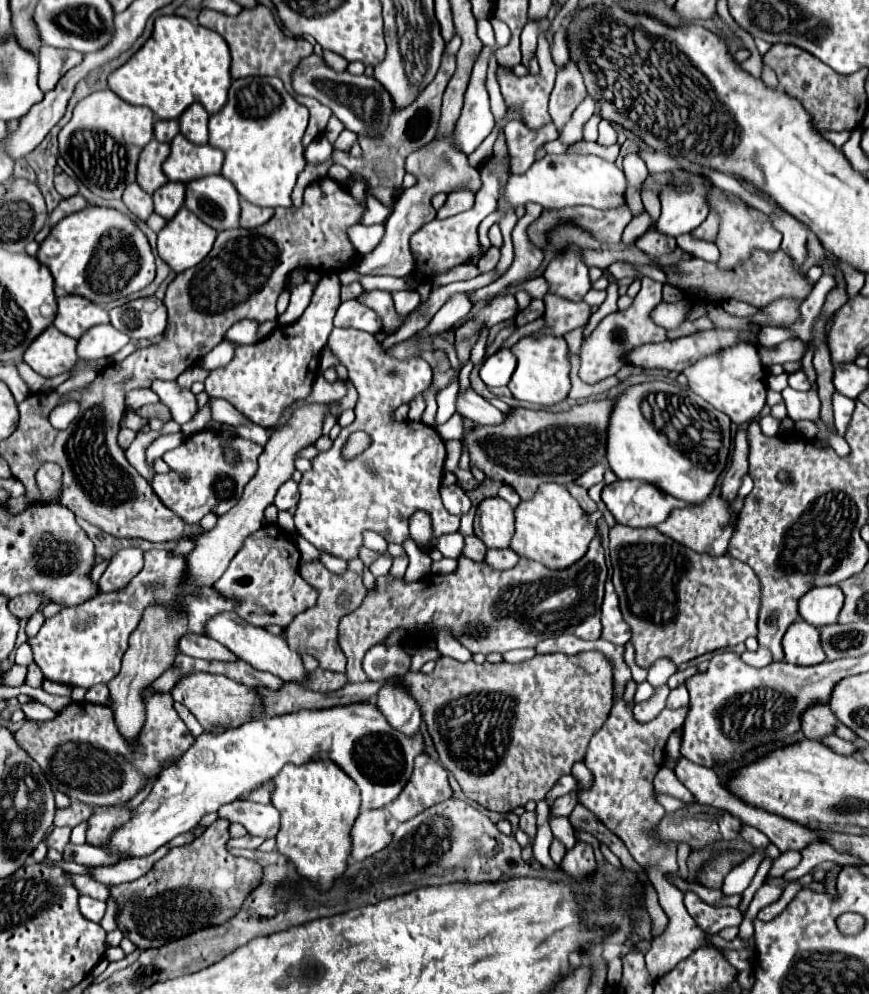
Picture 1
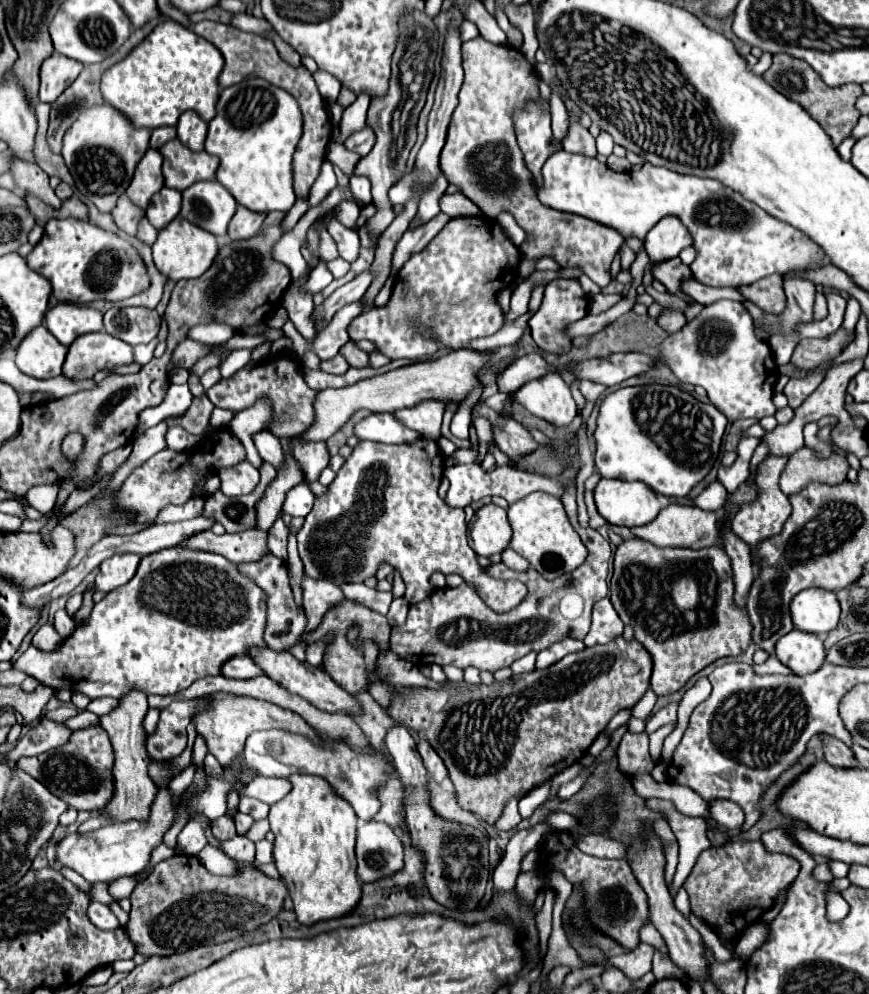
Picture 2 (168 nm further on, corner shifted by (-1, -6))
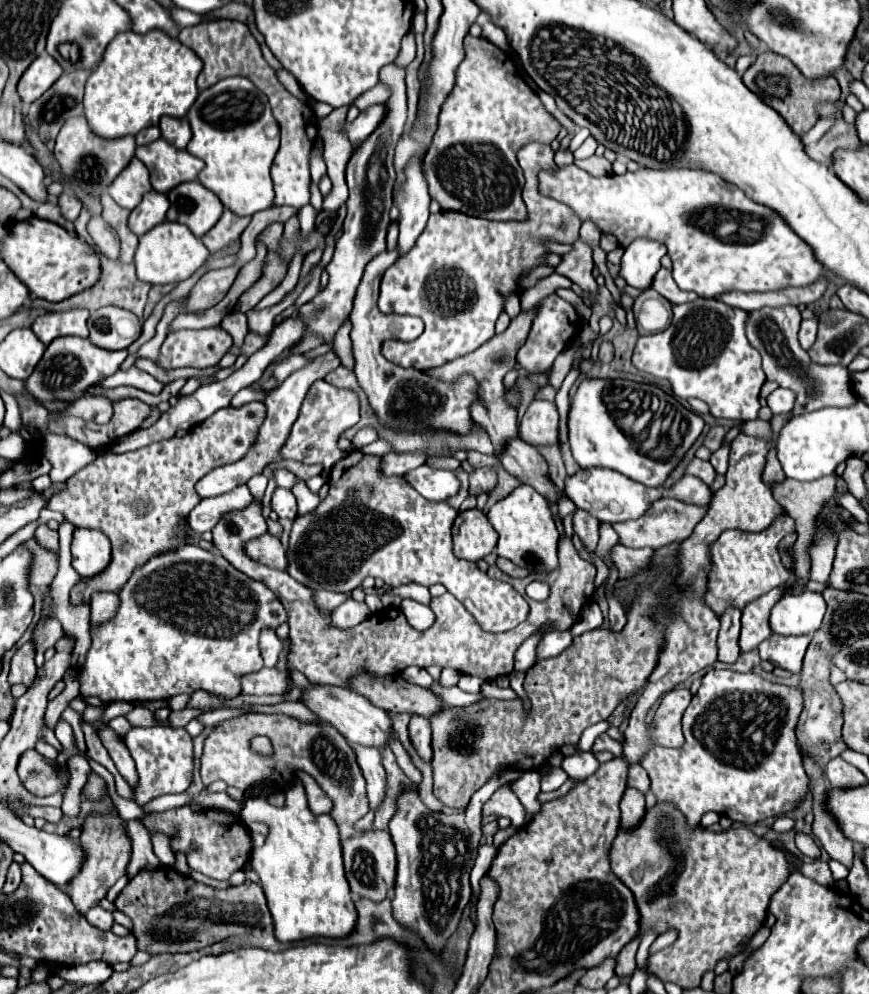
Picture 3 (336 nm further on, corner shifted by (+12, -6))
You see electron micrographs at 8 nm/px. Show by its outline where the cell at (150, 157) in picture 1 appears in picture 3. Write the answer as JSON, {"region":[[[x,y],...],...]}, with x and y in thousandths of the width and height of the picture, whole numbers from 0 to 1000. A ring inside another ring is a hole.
{"region":[[[152,159],[152,163],[127,185],[124,195],[133,201],[133,205],[152,211],[154,207],[161,205],[163,197],[173,191],[175,191],[175,187],[173,187],[170,169],[159,159]]]}

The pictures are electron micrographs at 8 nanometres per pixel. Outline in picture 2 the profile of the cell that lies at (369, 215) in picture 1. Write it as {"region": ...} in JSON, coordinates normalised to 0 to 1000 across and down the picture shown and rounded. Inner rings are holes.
{"region":[[[395,201],[395,203],[386,209],[386,213],[388,213],[388,221],[390,221],[395,227],[409,229],[413,218],[413,207],[411,207],[411,205],[404,203],[404,201]]]}

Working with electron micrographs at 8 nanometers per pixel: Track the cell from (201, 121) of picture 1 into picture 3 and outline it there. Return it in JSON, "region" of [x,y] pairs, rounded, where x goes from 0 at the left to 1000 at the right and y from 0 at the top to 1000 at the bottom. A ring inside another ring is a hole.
{"region":[[[186,117],[184,131],[186,131],[186,139],[203,149],[214,149],[214,145],[219,143],[219,137],[221,137],[219,125],[214,119]]]}

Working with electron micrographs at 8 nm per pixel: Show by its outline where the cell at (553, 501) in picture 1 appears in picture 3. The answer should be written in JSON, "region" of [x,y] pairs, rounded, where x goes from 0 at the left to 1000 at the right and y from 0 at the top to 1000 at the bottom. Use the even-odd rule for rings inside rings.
{"region":[[[598,487],[582,501],[571,505],[562,513],[562,523],[573,535],[571,555],[575,561],[585,561],[587,565],[608,571],[610,575],[628,575],[642,569],[642,533],[633,515],[631,505],[610,489]]]}

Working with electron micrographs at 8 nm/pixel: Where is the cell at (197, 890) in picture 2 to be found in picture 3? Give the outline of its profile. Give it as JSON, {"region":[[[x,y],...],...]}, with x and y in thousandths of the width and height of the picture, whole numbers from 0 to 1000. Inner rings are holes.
{"region":[[[184,871],[175,877],[159,877],[157,883],[143,891],[131,909],[138,918],[152,924],[152,940],[159,946],[159,956],[175,962],[189,958],[221,958],[255,948],[265,942],[288,940],[292,934],[313,934],[313,924],[299,889],[283,885],[278,891],[249,895],[205,879],[196,871]]]}

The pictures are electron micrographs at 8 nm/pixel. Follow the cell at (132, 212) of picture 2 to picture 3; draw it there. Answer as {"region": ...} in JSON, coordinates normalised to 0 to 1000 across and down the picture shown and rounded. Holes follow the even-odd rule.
{"region":[[[108,217],[101,223],[101,235],[106,237],[108,245],[110,245],[110,254],[115,258],[122,258],[127,262],[136,260],[136,252],[138,252],[138,241],[136,235],[120,223],[120,219]]]}

